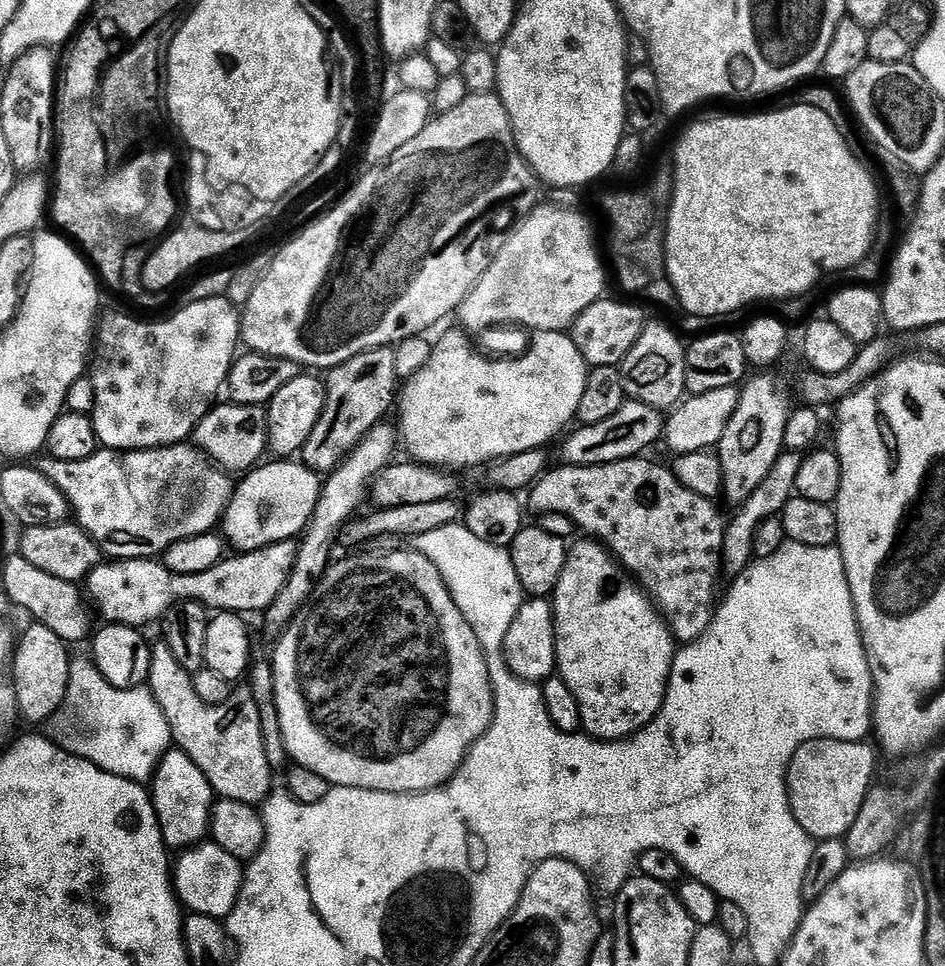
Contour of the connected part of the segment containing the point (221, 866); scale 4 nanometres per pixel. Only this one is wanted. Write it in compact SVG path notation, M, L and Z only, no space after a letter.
M212 840L193 845L179 856L177 862L175 859L172 873L173 887L181 905L191 913L206 914L207 917L219 920L227 919L244 884L246 870L243 863Z

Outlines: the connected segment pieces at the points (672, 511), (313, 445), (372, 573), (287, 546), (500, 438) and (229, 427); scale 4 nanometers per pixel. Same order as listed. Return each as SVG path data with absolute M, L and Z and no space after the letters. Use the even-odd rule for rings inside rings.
M633 458L594 466L564 464L560 468L549 467L531 485L527 493L528 504L536 512L557 512L560 516L569 516L584 531L581 533L585 537L595 538L605 545L644 589L648 599L655 604L656 611L664 617L673 637L681 645L686 645L707 630L718 604L716 583L722 580L720 551L726 520L716 513L712 505L715 503L709 497L694 494L694 490L686 490L682 482L678 482L671 467L664 465L663 468L660 464L651 464L644 459Z
M373 348L329 369L325 377L326 402L310 438L300 451L301 463L317 474L327 474L356 448L361 438L395 405L399 376L395 368L395 349Z
M415 550L406 551L361 554L341 564L329 563L310 599L275 641L276 653L270 656L285 749L297 765L320 775L329 786L375 792L429 792L431 788L439 788L460 768L469 748L492 725L492 683L482 646L474 638L470 622L462 618L462 610L454 606L454 598L434 562ZM432 680L448 680L448 713L442 716L446 722L444 728L437 726L432 716ZM316 704L322 704L320 716L330 712L328 720L336 722L336 730L344 730L340 732L342 738L368 742L382 752L390 752L402 742L413 744L418 741L418 734L426 730L432 730L432 738L426 740L426 750L415 752L412 748L411 758L392 760L392 764L368 764L368 760L356 760L356 756L332 748L320 736L326 724L318 718Z
M295 539L283 540L253 552L225 555L210 570L202 574L174 574L159 559L113 560L101 562L86 579L86 592L96 599L96 608L109 624L125 624L131 628L147 629L147 624L163 621L175 604L196 600L216 612L263 614L282 594L282 586L296 561Z
M463 331L448 332L440 341L435 341L432 356L428 364L422 366L412 377L403 381L398 392L398 409L400 408L400 424L398 423L398 440L409 452L411 459L417 464L427 464L433 468L457 470L456 468L476 468L489 464L492 460L501 460L504 456L513 456L515 452L525 452L535 448L544 448L548 443L559 437L569 427L568 423L576 420L578 402L582 402L582 393L586 391L586 378L590 366L582 358L578 346L574 346L571 335L567 331L562 332L536 332L534 339L529 343L527 351L515 358L493 358L478 350L477 345L467 340L469 337Z
M217 403L198 422L194 433L195 447L207 454L213 464L219 464L229 473L247 473L257 467L265 455L268 443L268 421L263 407L254 404Z

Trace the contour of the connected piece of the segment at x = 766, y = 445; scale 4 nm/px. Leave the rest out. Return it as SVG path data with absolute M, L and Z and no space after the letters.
M756 374L752 381L749 379L739 389L737 409L720 438L718 455L722 496L732 506L738 506L743 500L750 498L754 490L758 490L762 478L770 474L770 466L774 466L781 452L785 451L786 418L790 418L794 401L784 393L783 382L770 375L774 374Z

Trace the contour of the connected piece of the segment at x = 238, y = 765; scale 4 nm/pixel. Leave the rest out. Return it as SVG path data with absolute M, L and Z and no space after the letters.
M162 642L151 645L150 674L146 686L154 694L158 706L162 706L162 714L166 714L166 722L172 731L172 739L175 747L185 752L191 760L206 774L213 793L217 797L234 802L246 802L253 806L263 805L268 798L268 793L273 791L272 777L274 771L267 764L265 747L263 746L262 726L259 722L258 706L248 690L237 691L226 702L218 702L218 706L210 706L194 694L194 682L192 673L182 670L178 666L178 658L170 654L170 646Z

